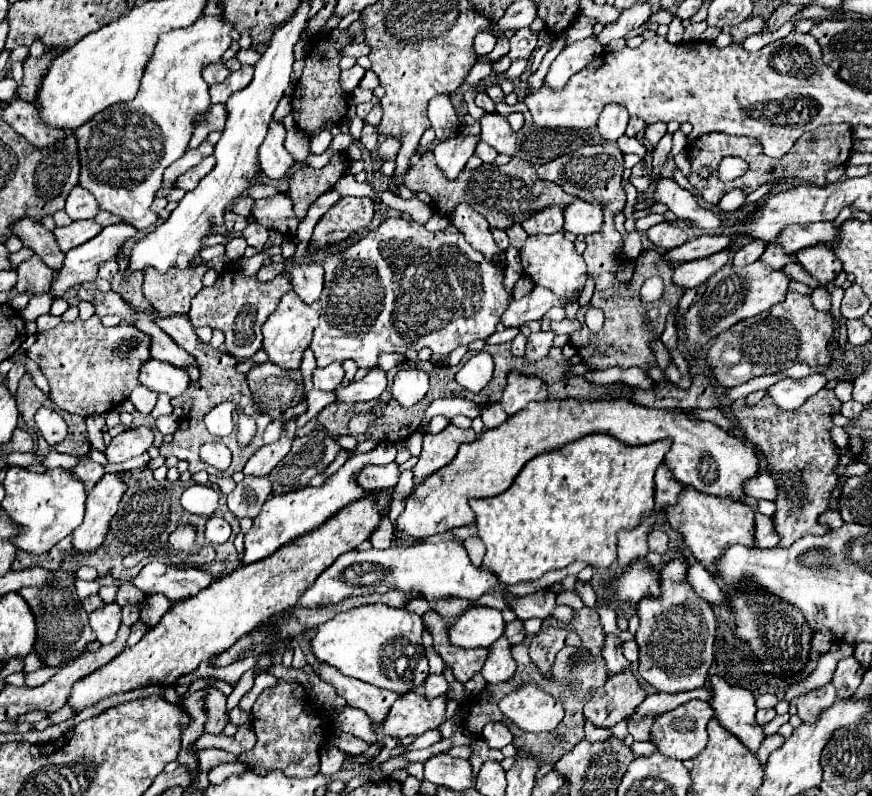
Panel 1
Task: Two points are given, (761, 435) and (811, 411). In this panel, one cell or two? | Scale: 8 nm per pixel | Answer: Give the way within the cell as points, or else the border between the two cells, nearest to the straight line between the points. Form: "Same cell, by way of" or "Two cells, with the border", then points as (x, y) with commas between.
Same cell, by way of (800, 411)

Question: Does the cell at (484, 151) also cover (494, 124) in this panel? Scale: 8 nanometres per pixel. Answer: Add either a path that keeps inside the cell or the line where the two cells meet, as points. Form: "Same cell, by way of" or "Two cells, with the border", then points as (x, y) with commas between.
Two cells, with the border (480, 140), (491, 145), (493, 149), (497, 150), (498, 154)

